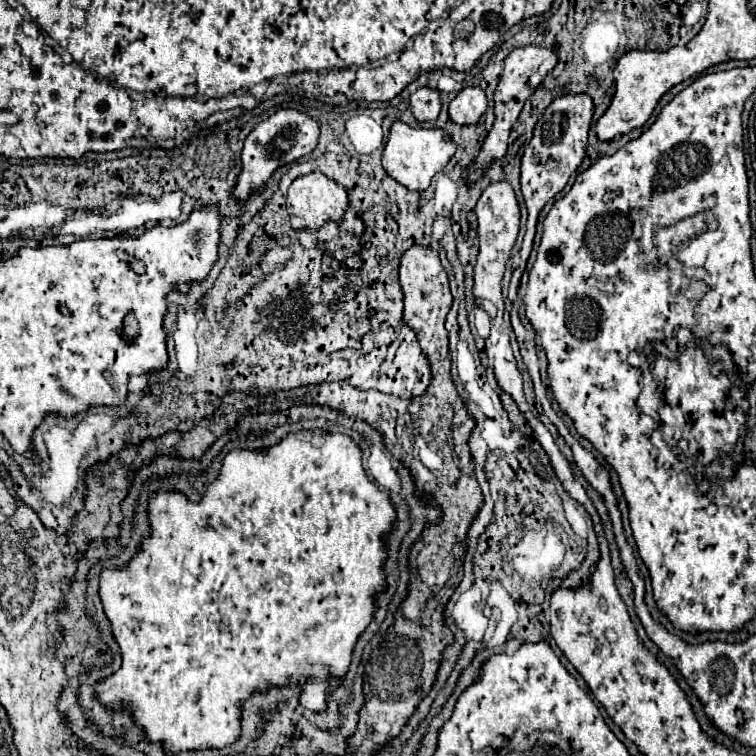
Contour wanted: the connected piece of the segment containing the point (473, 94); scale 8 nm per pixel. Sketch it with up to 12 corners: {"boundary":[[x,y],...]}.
{"boundary":[[466,87],[450,101],[450,119],[478,123],[486,111],[480,87]]}

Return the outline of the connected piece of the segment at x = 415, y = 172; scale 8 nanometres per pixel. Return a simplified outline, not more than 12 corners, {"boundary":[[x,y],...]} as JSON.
{"boundary":[[390,129],[386,175],[410,191],[428,189],[456,145],[440,129]]}

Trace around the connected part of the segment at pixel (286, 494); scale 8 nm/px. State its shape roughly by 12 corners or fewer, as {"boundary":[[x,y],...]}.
{"boundary":[[326,431],[234,449],[100,599],[166,753],[324,711],[394,509]]}

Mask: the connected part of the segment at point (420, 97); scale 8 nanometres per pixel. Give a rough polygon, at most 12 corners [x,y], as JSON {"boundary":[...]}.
{"boundary":[[422,87],[410,95],[418,121],[436,121],[440,93]]}

